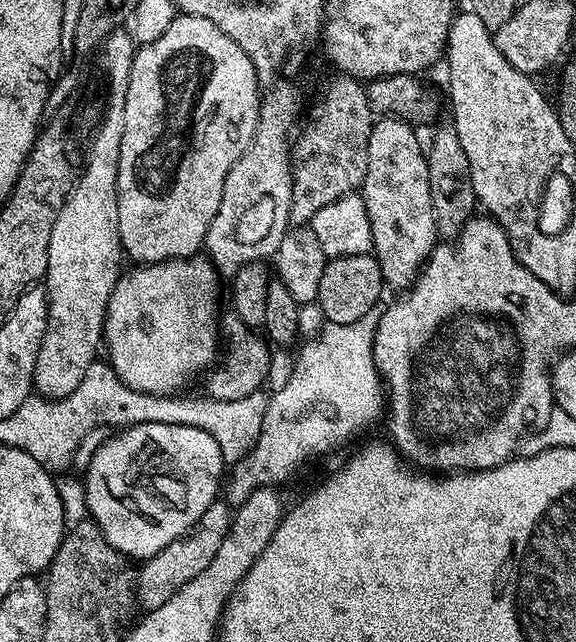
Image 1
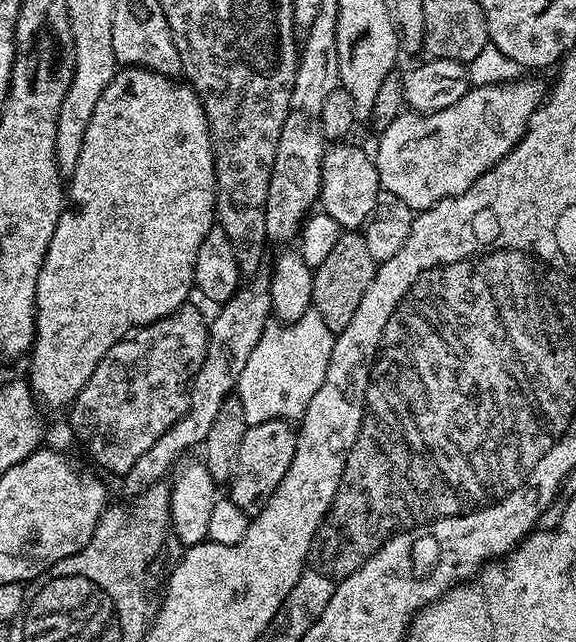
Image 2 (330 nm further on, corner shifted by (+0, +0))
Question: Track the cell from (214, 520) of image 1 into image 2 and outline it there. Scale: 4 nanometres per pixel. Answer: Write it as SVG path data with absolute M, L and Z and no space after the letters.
M267 420L246 429L231 474L230 499L247 514L260 512L274 490L278 490L278 482L286 478L286 470L290 470L290 462L294 462L297 435L297 429L286 420Z

